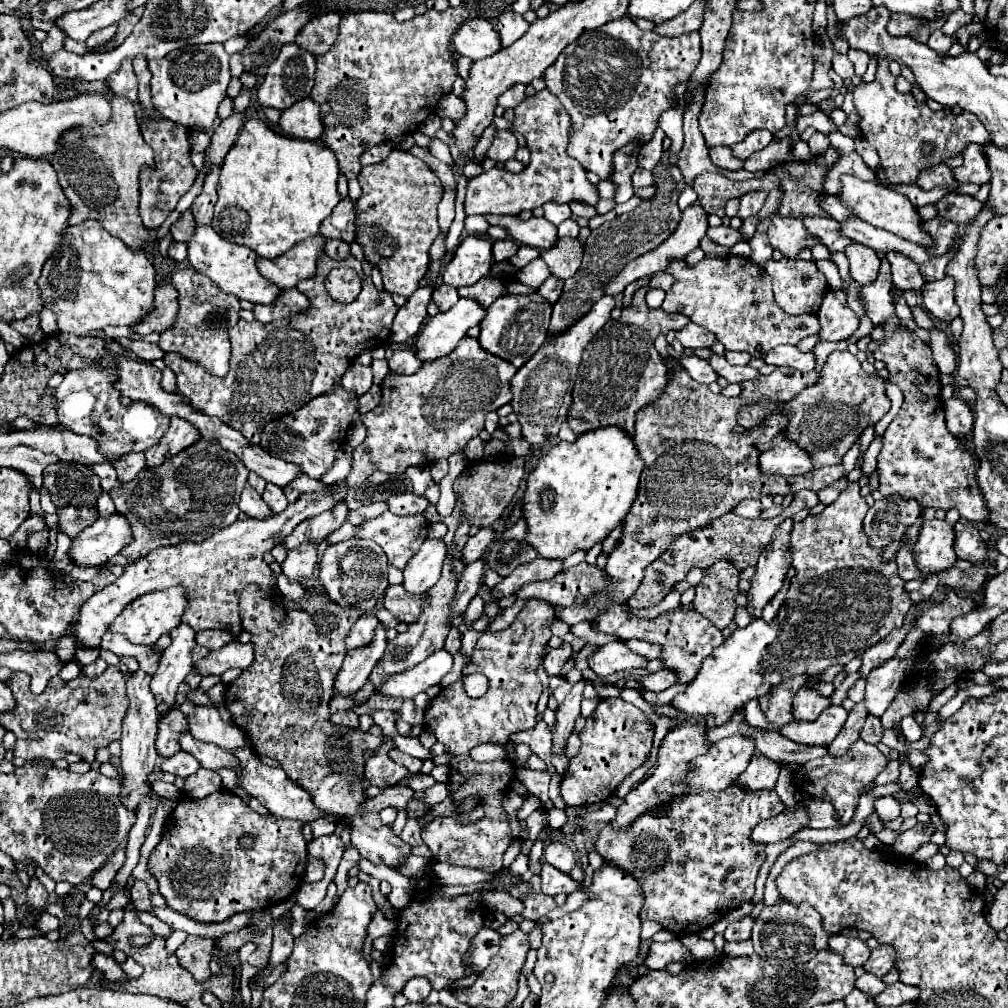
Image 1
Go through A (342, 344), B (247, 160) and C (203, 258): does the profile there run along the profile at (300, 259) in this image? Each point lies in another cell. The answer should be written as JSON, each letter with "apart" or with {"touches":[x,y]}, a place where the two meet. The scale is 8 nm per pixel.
{"A":{"touches":[314,273]},"B":{"touches":[288,249]},"C":{"touches":[264,277]}}

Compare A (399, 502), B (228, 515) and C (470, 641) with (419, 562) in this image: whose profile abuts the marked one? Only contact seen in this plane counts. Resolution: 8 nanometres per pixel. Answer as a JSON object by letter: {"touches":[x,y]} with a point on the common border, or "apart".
{"A":"apart","B":"apart","C":"apart"}

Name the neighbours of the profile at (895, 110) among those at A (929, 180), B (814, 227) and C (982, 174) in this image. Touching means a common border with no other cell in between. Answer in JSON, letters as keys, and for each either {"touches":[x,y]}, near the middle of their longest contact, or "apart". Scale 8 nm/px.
{"A":{"touches":[925,168]},"B":"apart","C":{"touches":[970,144]}}

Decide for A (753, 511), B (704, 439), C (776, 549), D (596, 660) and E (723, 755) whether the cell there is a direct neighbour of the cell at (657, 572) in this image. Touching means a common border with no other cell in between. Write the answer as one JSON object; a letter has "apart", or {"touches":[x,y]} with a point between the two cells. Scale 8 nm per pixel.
{"A":{"touches":[744,517]},"B":{"touches":[667,548]},"C":{"touches":[770,539]},"D":"apart","E":"apart"}

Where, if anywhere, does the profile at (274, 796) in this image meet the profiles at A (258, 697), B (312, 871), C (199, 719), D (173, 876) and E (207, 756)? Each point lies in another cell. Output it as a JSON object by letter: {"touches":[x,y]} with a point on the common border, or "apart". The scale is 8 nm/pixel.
{"A":{"touches":[303,789]},"B":"apart","C":{"touches":[240,748]},"D":{"touches":[286,817]},"E":{"touches":[237,760]}}

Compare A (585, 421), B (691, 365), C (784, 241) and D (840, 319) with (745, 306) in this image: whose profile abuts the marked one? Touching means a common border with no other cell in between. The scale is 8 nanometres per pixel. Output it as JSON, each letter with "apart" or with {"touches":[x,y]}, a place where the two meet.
{"A":{"touches":[676,312]},"B":"apart","C":"apart","D":{"touches":[819,323]}}

